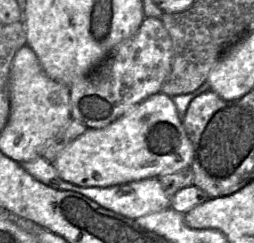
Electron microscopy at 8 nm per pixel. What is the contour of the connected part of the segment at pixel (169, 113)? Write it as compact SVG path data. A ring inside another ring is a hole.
M159 92L154 95L149 96L141 103L136 105L126 114L110 123L109 125L103 128L86 128L85 132L70 142L57 156L53 166L56 169L59 176L72 184L81 186L81 187L109 187L114 185L120 185L132 181L138 181L146 178L159 178L164 175L173 174L175 172L181 171L186 168L190 168L191 162L193 159L193 147L190 139L188 138L184 128L182 119L179 117L175 104L171 100L171 97Z

